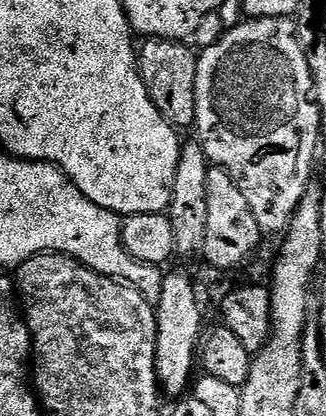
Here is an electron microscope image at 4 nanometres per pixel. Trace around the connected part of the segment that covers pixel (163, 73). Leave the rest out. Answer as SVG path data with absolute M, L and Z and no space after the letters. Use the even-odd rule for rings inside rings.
M149 38L138 50L138 65L141 74L146 76L148 91L162 116L167 122L177 128L191 127L196 120L196 77L198 76L198 54L188 47L189 43L184 40L170 38Z

